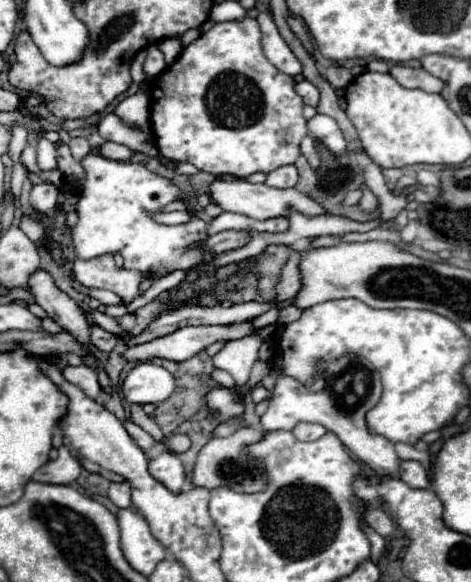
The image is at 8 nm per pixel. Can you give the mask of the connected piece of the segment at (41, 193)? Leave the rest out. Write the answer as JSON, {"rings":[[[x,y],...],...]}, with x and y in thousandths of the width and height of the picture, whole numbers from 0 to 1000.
{"rings":[[[102,313],[76,316],[64,330],[64,354],[81,368],[102,368],[119,354],[119,337],[123,337],[123,323],[115,316],[102,316]]]}

